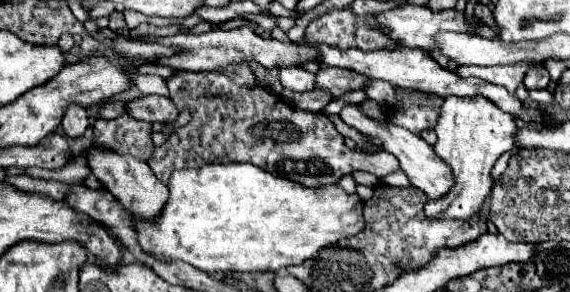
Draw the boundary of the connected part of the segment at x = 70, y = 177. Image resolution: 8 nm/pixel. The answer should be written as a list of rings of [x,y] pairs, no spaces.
[[[79,154],[69,166],[61,170],[45,170],[45,168],[27,168],[25,174],[31,178],[43,178],[43,180],[57,180],[57,182],[83,182],[83,178],[91,172],[87,166],[85,154]]]

